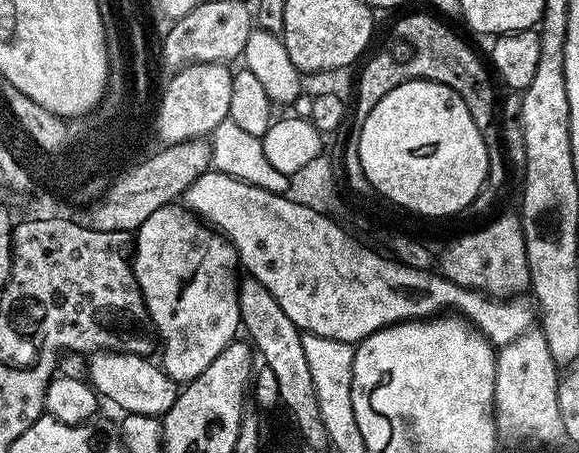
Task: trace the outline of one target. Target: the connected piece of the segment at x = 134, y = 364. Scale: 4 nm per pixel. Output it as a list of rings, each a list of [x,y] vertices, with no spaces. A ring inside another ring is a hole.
[[[94,353],[88,358],[87,380],[97,394],[105,397],[113,405],[118,405],[125,413],[151,415],[161,419],[175,403],[179,392],[178,382],[165,374],[156,360],[148,361],[148,356],[139,353]]]

